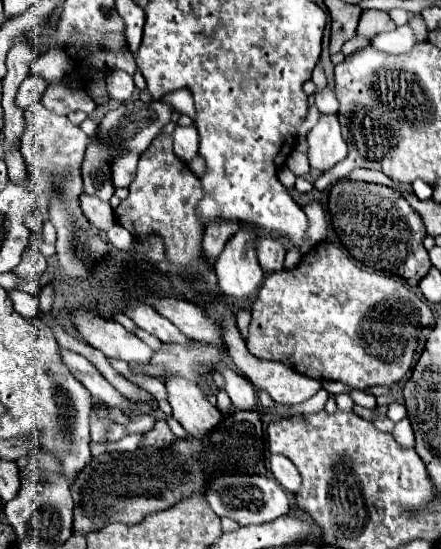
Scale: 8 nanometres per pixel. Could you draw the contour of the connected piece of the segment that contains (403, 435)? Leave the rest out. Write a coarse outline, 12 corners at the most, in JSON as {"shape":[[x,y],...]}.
{"shape":[[407,417],[395,425],[393,437],[413,447],[413,431]]}

